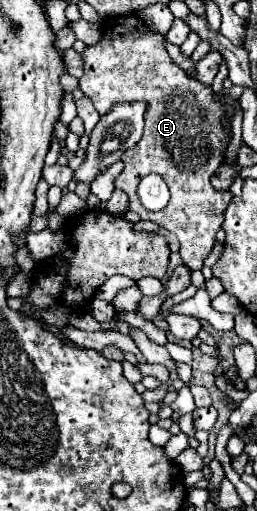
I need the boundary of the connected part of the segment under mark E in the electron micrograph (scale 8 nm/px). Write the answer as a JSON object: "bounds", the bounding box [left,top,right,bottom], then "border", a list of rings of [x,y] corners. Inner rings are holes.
{"bounds":[78,17,233,269],"border":[[[116,17],[116,19],[108,19],[110,23],[104,21],[106,23],[104,25],[104,39],[94,47],[84,49],[84,53],[82,53],[84,75],[78,81],[78,85],[84,91],[84,95],[88,95],[92,99],[92,103],[100,115],[108,113],[110,107],[118,101],[144,101],[146,103],[146,115],[144,115],[146,125],[144,125],[142,141],[138,141],[132,149],[128,149],[124,153],[124,157],[122,157],[124,171],[116,177],[114,187],[122,189],[130,197],[130,211],[138,213],[142,219],[154,221],[156,225],[172,231],[178,237],[182,261],[190,269],[202,269],[204,259],[212,253],[214,237],[224,223],[224,211],[233,198],[229,191],[216,191],[210,180],[224,160],[222,154],[224,151],[224,131],[220,131],[220,119],[222,119],[220,103],[216,103],[214,91],[210,87],[196,83],[194,77],[190,77],[184,69],[180,69],[168,57],[168,53],[164,49],[166,39],[162,35],[150,31],[146,25],[142,25],[142,21],[138,17]],[[148,173],[158,173],[166,181],[166,185],[172,193],[172,199],[164,211],[152,213],[152,211],[144,209],[138,195],[136,195],[136,187],[138,187],[140,179],[146,177]]]}

